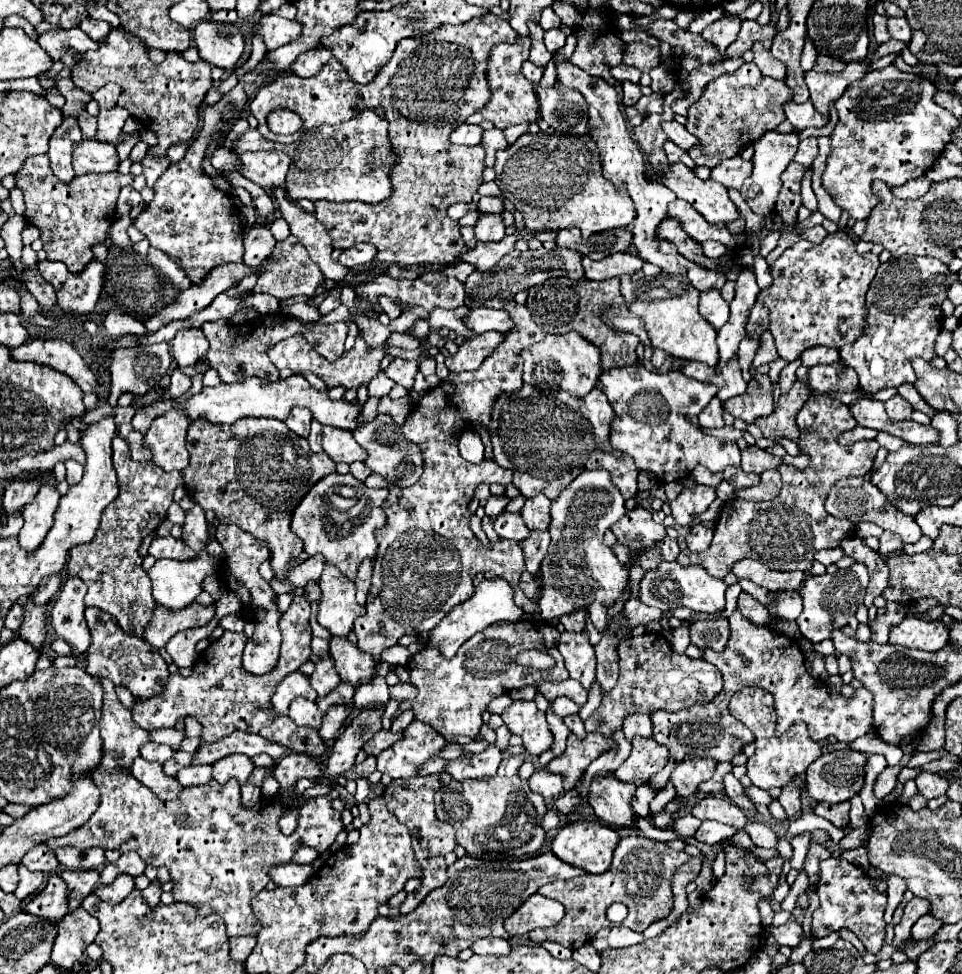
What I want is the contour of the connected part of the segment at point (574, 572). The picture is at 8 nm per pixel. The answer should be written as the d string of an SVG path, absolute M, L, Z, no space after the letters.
M605 469L581 471L551 503L551 545L541 565L545 591L541 591L539 599L539 611L545 623L569 611L585 609L593 601L611 607L619 599L627 583L629 567L619 563L613 551L603 543L603 533L621 519L625 511L625 499Z

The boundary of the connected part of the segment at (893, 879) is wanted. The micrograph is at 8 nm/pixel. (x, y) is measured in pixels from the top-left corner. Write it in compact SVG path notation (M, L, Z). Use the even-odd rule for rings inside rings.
M874 871L868 873L868 875L874 879L880 879L886 882L887 884L887 908L884 913L884 919L887 924L892 922L893 914L898 904L902 901L903 894L907 890L906 881L897 876L885 874L883 877L880 877Z

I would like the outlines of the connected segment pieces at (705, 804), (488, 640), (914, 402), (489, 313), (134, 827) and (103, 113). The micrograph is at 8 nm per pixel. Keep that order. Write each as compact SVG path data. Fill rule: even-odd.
M703 797L701 801L693 805L691 815L701 821L711 819L717 823L727 823L735 827L737 831L741 831L747 823L745 813L735 803L731 803L729 799L721 799L721 797Z
M533 621L521 623L499 623L489 631L475 633L457 653L453 659L441 657L435 649L419 651L419 665L415 667L415 655L409 659L409 673L411 683L417 689L417 697L413 703L415 719L431 725L441 735L473 735L477 737L481 731L481 715L485 713L491 699L509 693L511 689L519 687L539 687L545 681L565 681L569 679L561 653L557 647L545 647L539 641L539 633ZM525 649L541 649L553 655L555 667L551 671L537 671L531 667L517 665L517 653Z
M909 383L901 385L901 387L899 387L899 395L901 395L905 401L909 401L915 411L923 411L925 415L929 415L929 407L925 407L925 403L921 403L921 397L917 395L917 391L915 391L913 385L909 385Z
M475 307L469 311L469 315L465 315L465 325L469 331L473 331L475 335L481 335L485 331L511 331L513 329L513 321L509 319L509 315L499 309L485 309L485 307Z
M97 675L95 679L105 691L101 709L103 717L99 723L105 755L99 769L93 773L101 791L101 803L83 827L65 837L53 837L47 845L51 849L75 847L81 851L101 847L119 853L133 849L145 863L169 871L173 881L171 893L177 903L193 905L199 915L221 915L229 937L257 933L251 899L269 883L269 867L277 861L289 861L299 847L311 847L317 853L323 853L345 829L341 813L331 807L333 799L309 797L301 803L301 793L297 793L287 801L277 797L277 810L270 811L269 806L261 806L261 800L254 810L241 807L241 785L237 779L231 779L225 785L211 781L205 785L185 787L177 799L159 801L147 787L141 787L141 783L127 775L129 763L137 757L141 745L149 741L149 733L131 719L129 709L123 707L115 695L115 685ZM295 807L299 809L297 829L293 835L285 837L279 831L279 819L287 809ZM261 810L267 814L261 814Z
M123 107L101 109L99 115L97 115L97 119L99 119L97 139L105 141L105 143L117 143L127 117L129 117L129 111L123 109Z

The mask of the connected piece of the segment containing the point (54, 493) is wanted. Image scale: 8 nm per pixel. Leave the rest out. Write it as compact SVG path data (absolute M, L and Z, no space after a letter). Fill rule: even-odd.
M43 485L31 503L27 503L23 511L25 525L19 531L19 545L27 551L35 551L39 543L43 543L47 531L53 525L53 511L57 509L61 495L55 485Z

